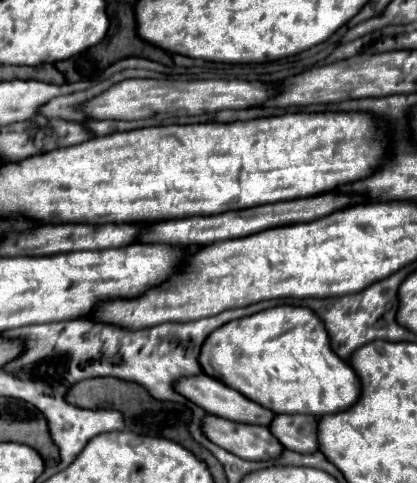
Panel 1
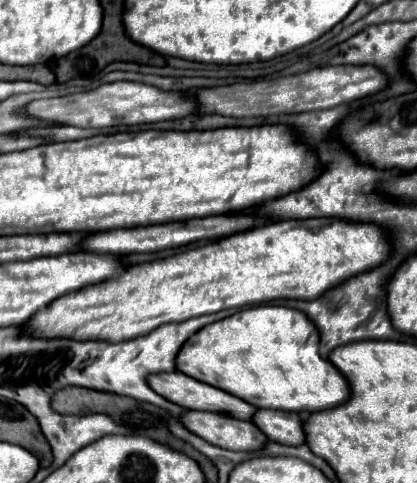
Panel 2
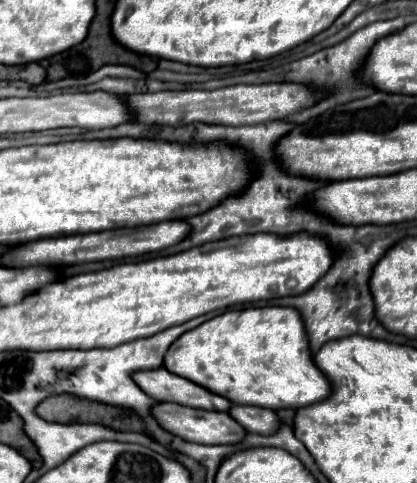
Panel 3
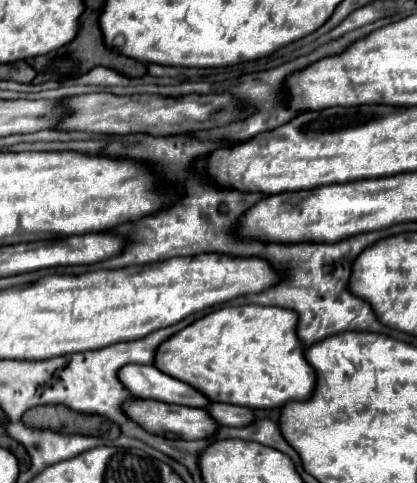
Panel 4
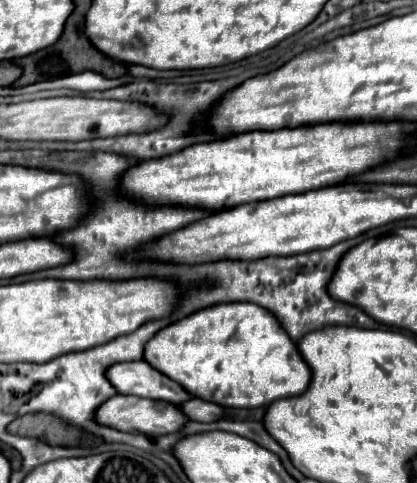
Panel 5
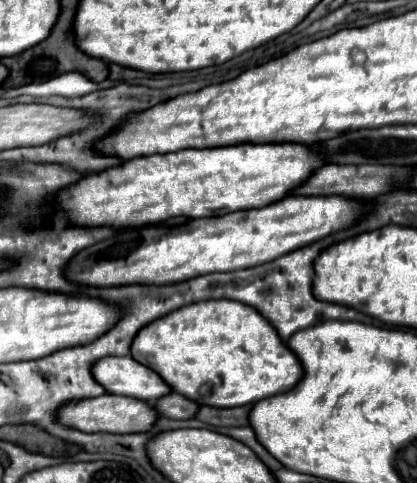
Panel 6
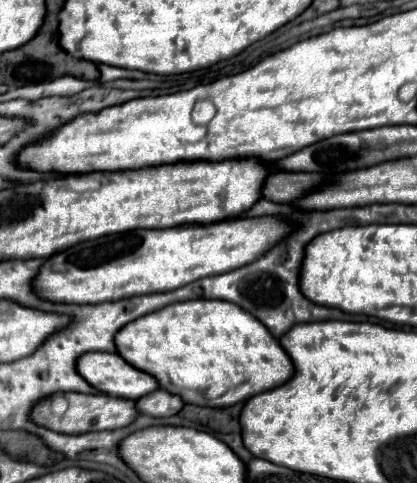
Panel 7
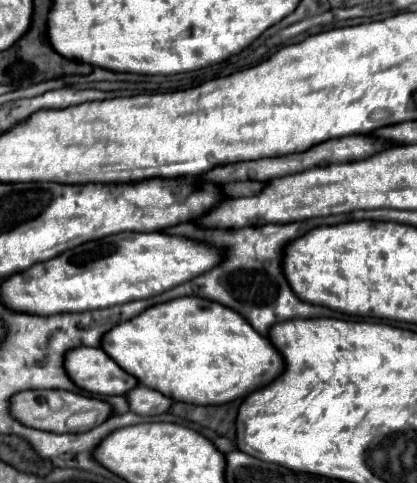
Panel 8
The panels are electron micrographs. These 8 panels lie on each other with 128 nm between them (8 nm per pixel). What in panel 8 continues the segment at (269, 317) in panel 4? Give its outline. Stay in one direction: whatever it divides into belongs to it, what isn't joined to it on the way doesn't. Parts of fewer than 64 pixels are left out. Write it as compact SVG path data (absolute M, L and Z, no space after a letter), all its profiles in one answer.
M182 296L146 308L132 320L126 320L108 330L108 336L104 334L100 346L124 372L132 374L140 384L188 404L226 404L236 398L244 398L272 382L284 370L282 356L272 346L272 342L266 336L260 336L236 310L198 296Z

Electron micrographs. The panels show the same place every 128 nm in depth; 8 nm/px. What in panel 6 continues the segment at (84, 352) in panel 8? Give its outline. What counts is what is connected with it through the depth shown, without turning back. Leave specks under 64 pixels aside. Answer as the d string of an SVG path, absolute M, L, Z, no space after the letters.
M130 356L102 358L94 364L92 376L98 380L100 386L106 388L106 392L122 396L138 394L134 398L140 398L144 402L152 402L156 400L156 396L164 396L170 392L170 388L156 372L138 364Z

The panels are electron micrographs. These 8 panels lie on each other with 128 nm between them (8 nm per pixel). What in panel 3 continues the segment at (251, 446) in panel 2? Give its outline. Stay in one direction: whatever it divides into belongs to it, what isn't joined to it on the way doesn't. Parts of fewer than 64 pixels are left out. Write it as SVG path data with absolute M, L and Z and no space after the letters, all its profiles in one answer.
M158 402L156 406L152 406L150 412L166 432L194 444L236 444L246 434L244 428L240 428L240 424L236 424L236 420L232 420L226 412L208 412L208 410L180 406L174 402Z

